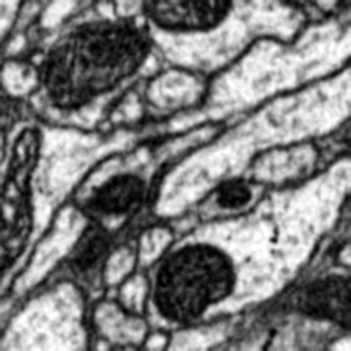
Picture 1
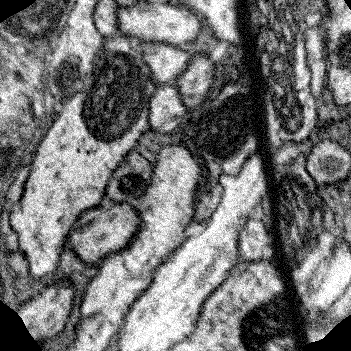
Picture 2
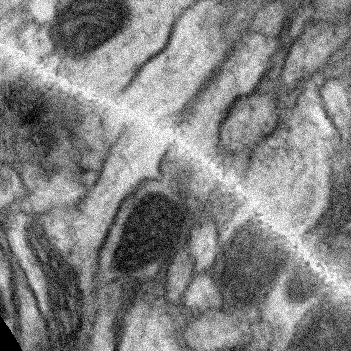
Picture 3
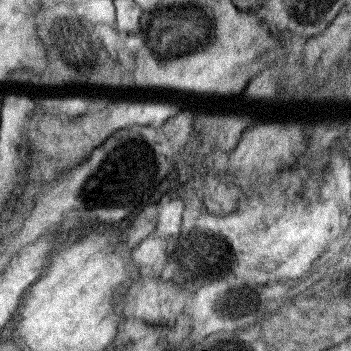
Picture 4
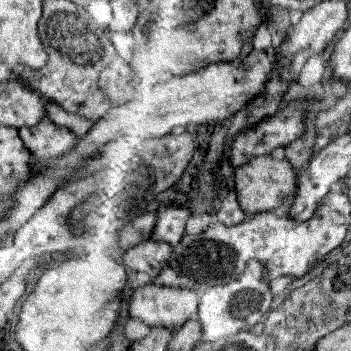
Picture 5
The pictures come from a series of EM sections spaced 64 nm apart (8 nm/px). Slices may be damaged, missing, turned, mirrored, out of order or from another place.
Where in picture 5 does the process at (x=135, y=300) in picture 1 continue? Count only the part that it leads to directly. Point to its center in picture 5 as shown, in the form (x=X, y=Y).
(x=149, y=258)

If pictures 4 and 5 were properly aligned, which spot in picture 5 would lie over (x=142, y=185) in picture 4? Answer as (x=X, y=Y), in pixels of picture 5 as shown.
(x=131, y=197)

